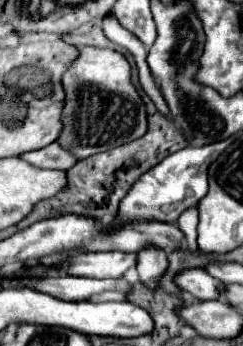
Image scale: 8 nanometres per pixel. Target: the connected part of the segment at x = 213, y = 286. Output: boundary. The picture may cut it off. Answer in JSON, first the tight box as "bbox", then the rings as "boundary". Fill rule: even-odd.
{"bbox":[177,269,223,301],"boundary":[[[189,269],[177,275],[177,285],[201,301],[217,301],[223,297],[223,283],[203,269]]]}

